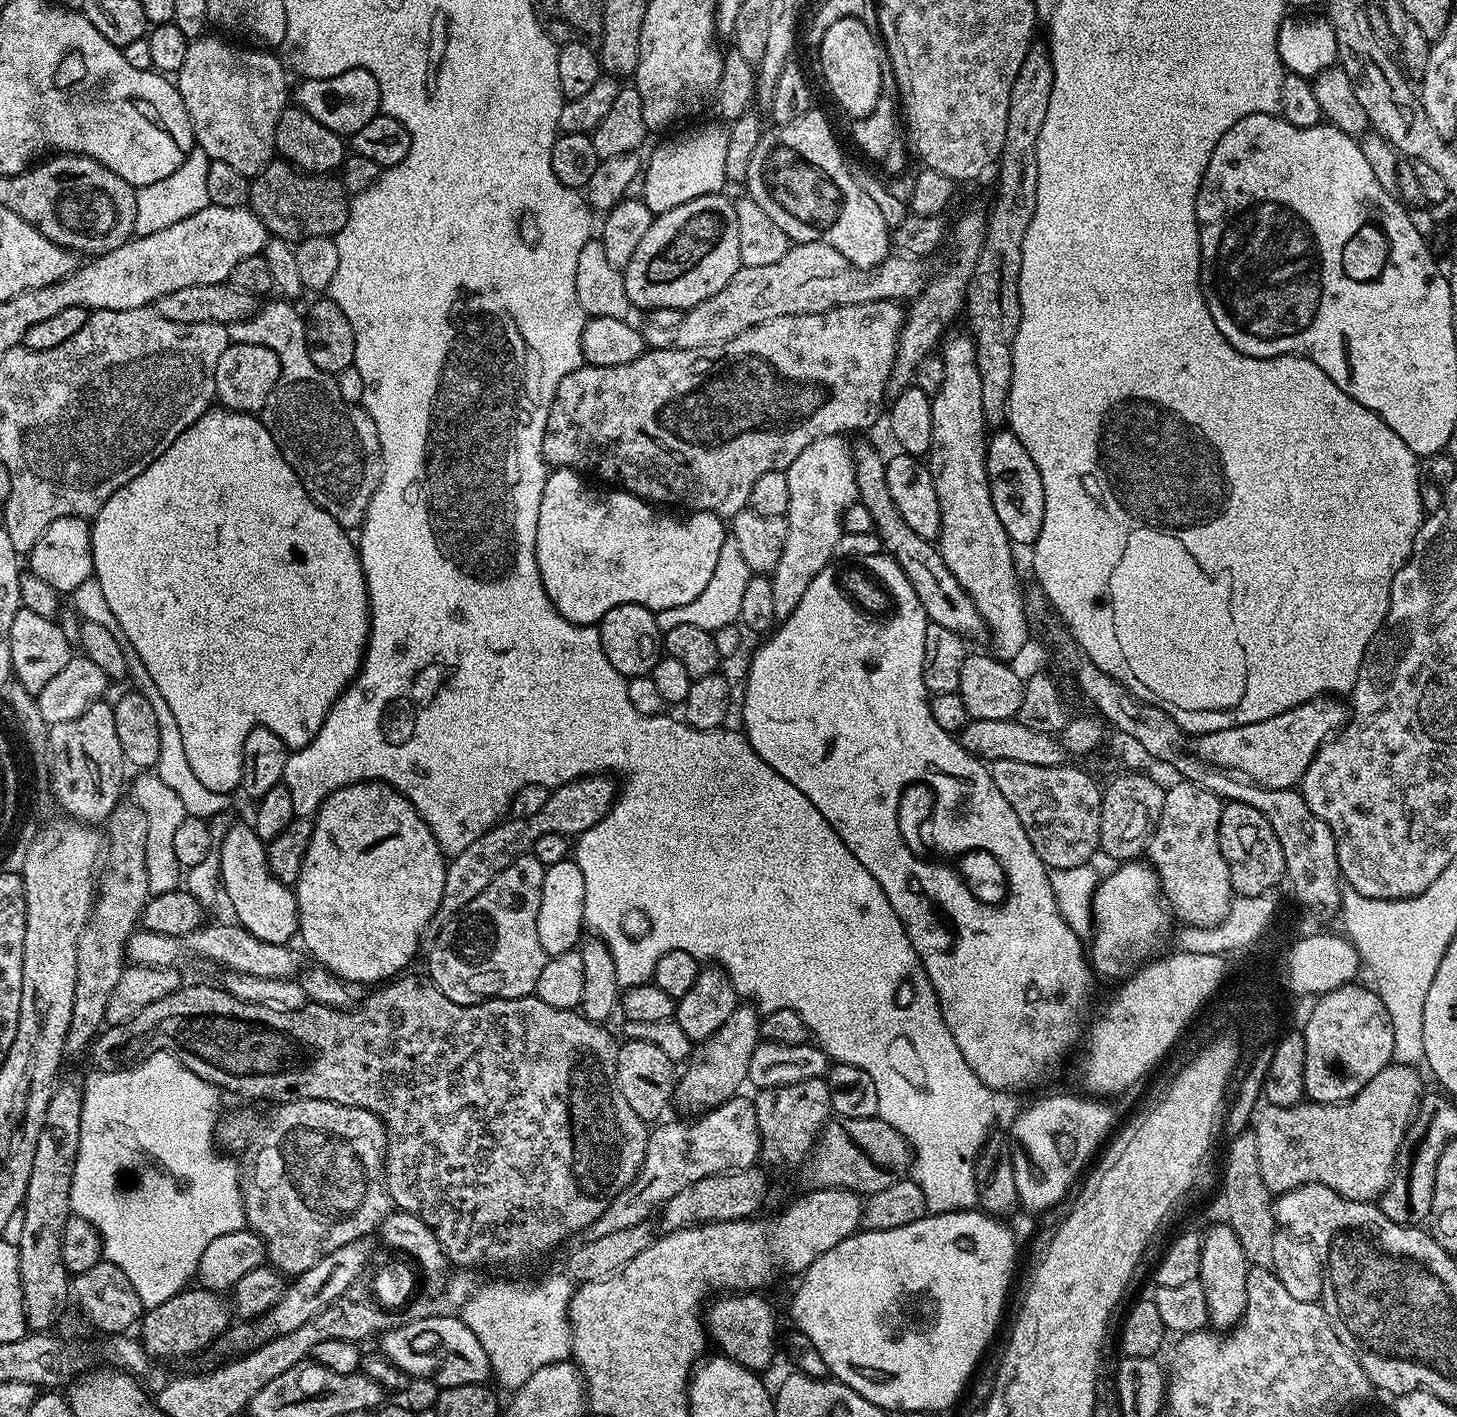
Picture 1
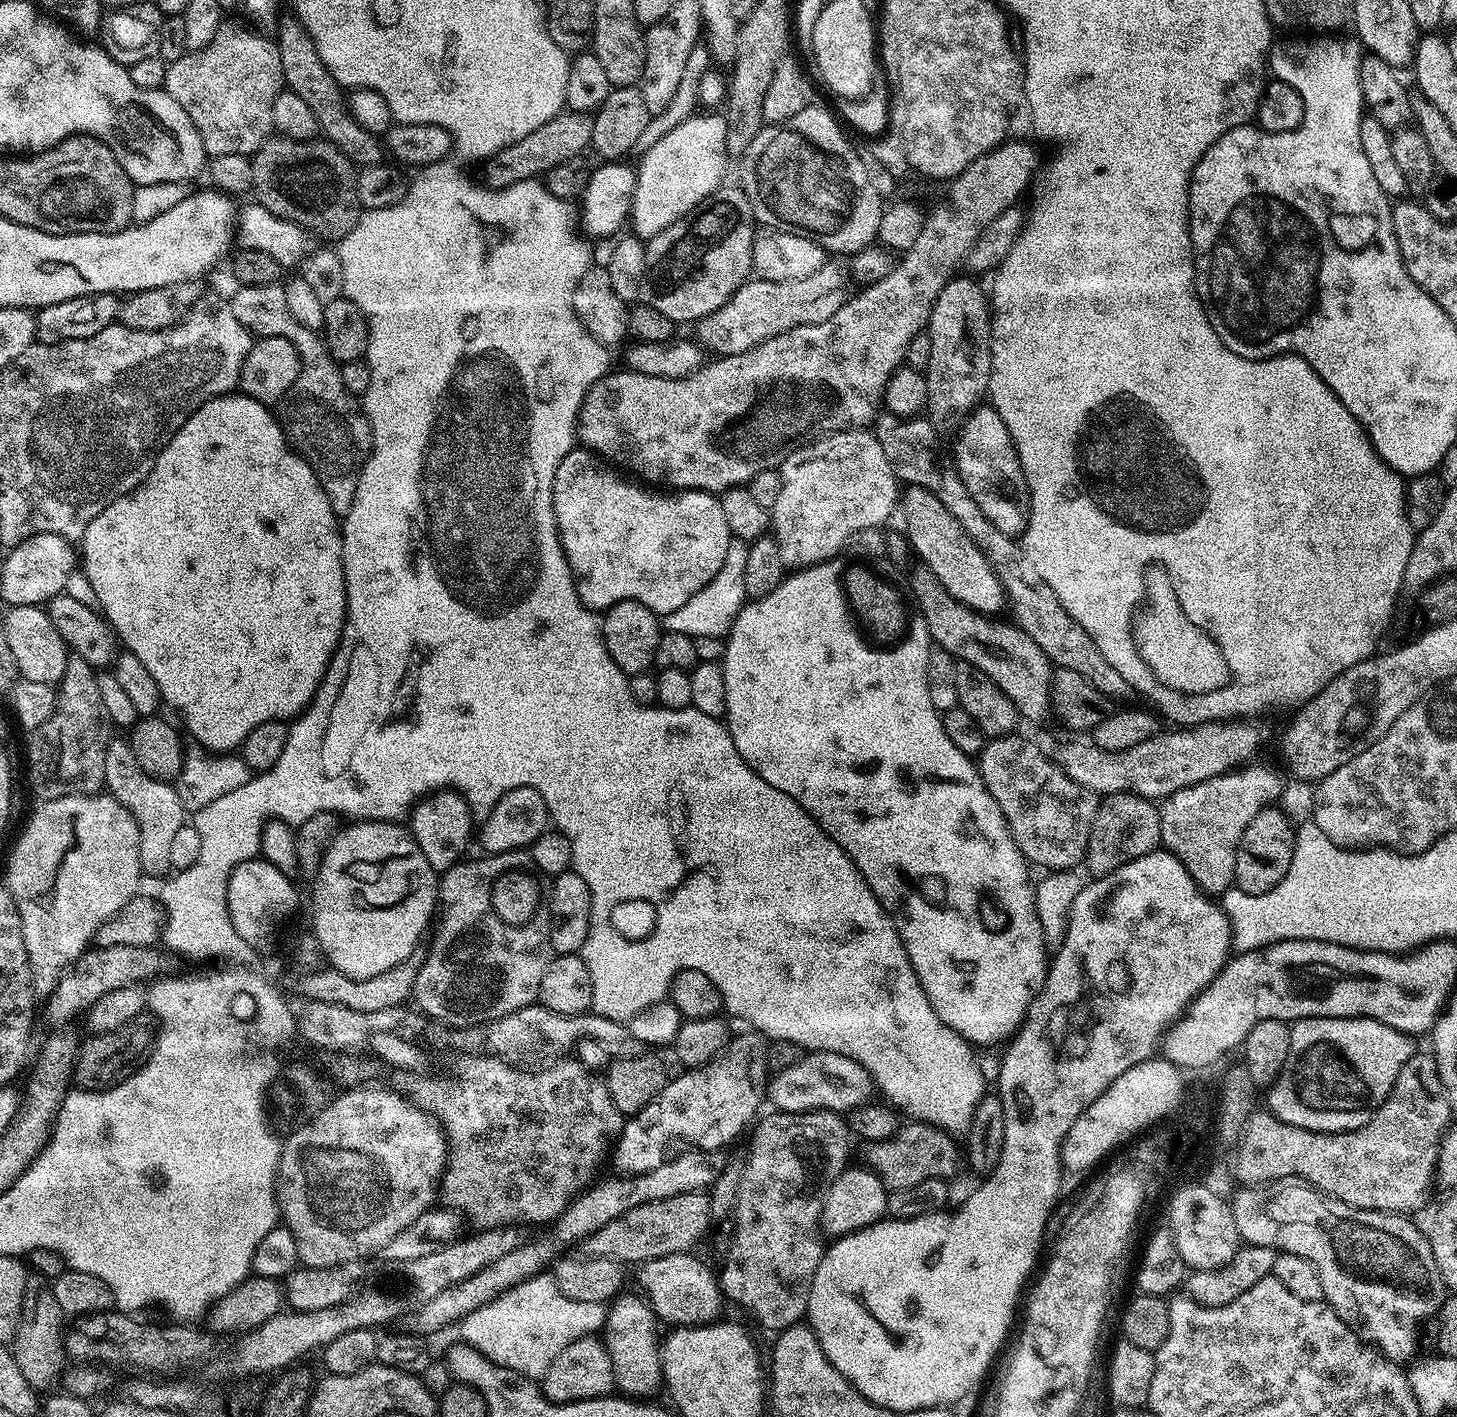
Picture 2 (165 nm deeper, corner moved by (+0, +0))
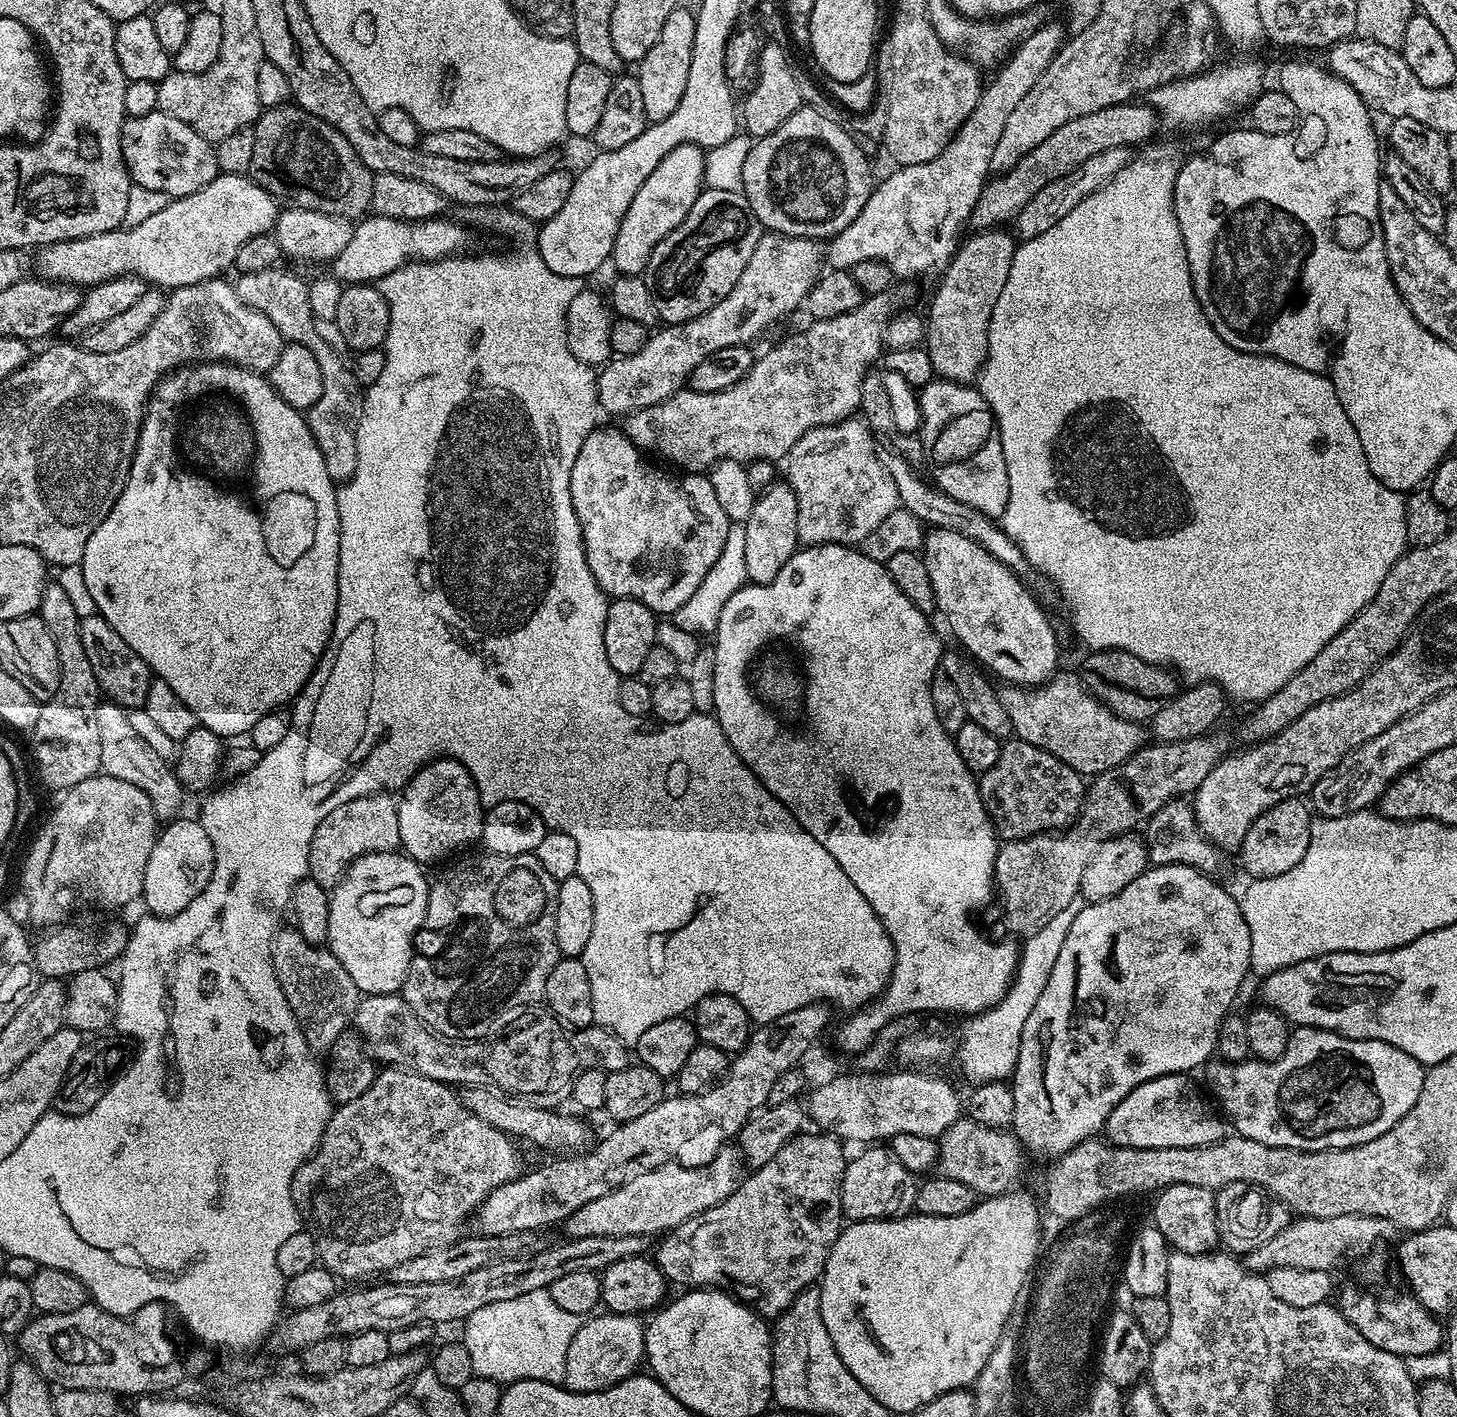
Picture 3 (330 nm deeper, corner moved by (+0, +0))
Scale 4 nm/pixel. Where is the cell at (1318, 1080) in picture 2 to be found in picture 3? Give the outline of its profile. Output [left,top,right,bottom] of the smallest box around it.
[1207,1027,1425,1152]

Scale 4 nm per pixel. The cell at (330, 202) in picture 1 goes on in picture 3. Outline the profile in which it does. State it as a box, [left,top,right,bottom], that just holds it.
[250,102,374,222]

